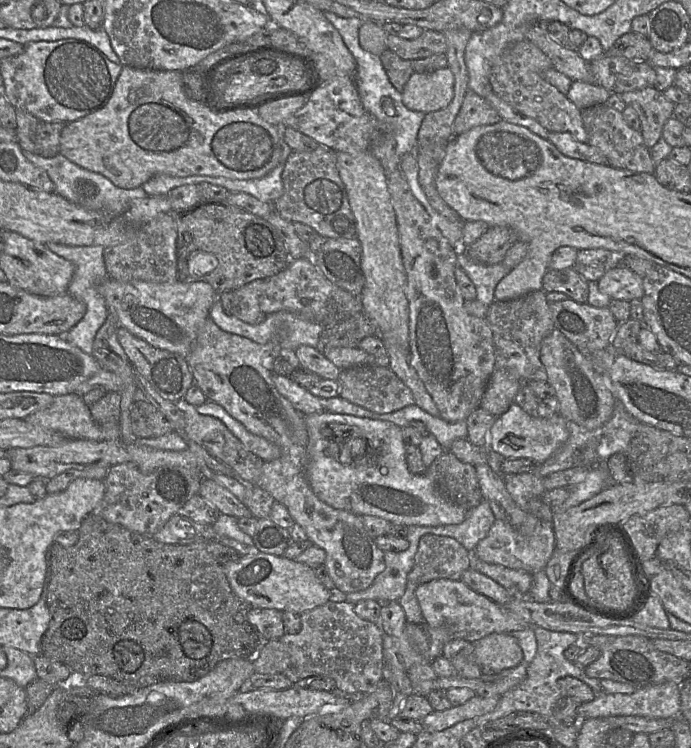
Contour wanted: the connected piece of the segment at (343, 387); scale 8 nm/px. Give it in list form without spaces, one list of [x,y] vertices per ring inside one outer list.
[[[362,365],[344,369],[338,382],[340,397],[378,414],[391,413],[415,404],[411,390],[389,367]]]

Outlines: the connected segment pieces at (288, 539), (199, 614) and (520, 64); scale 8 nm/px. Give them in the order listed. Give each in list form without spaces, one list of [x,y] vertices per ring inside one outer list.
[[[269,517],[259,519],[252,539],[260,552],[275,556],[282,556],[287,547],[293,543],[290,529],[277,525]]]
[[[96,513],[84,518],[78,530],[78,540],[70,547],[53,544],[50,548],[51,578],[47,592],[47,606],[50,612],[48,628],[42,636],[40,654],[60,662],[72,673],[84,677],[103,675],[121,682],[157,681],[193,682],[227,659],[253,659],[263,644],[263,638],[248,621],[252,605],[239,598],[232,591],[225,575],[225,565],[238,560],[241,555],[217,539],[203,540],[190,544],[164,544],[150,536],[132,532],[120,525],[109,523]]]
[[[524,39],[507,47],[496,59],[490,73],[492,91],[508,103],[519,114],[532,118],[549,132],[568,132],[577,141],[587,143],[587,134],[583,126],[581,109],[579,109],[566,95],[547,82],[543,73],[551,68],[552,62],[548,56],[532,42]]]

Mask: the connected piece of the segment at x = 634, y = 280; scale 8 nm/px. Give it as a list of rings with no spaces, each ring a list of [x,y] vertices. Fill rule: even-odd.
[[[620,264],[610,267],[597,283],[600,292],[615,300],[641,300],[644,294],[641,278]]]

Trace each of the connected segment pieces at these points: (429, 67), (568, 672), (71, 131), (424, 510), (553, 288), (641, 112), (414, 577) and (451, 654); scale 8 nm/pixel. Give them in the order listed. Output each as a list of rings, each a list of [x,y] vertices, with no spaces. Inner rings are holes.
[[[386,49],[379,57],[390,82],[401,93],[412,74],[432,72],[448,66],[446,53],[418,59],[403,59]]]
[[[533,627],[537,640],[537,653],[527,668],[526,679],[513,689],[506,692],[500,699],[496,709],[494,720],[505,717],[514,712],[534,712],[544,717],[551,717],[556,703],[562,699],[559,680],[571,676],[581,680],[595,691],[596,694],[603,693],[601,680],[589,678],[583,668],[578,664],[567,660],[564,652],[574,644],[583,644],[584,636],[546,630],[542,627]]]
[[[123,66],[107,103],[97,111],[65,124],[59,154],[76,165],[99,173],[123,189],[141,187],[156,175],[261,178],[281,162],[282,127],[264,121],[258,110],[213,112],[205,102],[190,99],[183,88],[183,71],[150,70]]]
[[[329,411],[305,415],[305,423],[308,431],[306,477],[314,493],[329,506],[352,512],[356,515],[372,515],[383,518],[393,524],[440,526],[459,524],[463,522],[468,509],[459,506],[447,499],[437,488],[435,482],[426,474],[413,474],[406,463],[403,430],[396,424],[378,419],[363,418],[348,414],[339,414]],[[339,425],[351,425],[360,429],[362,437],[367,442],[367,456],[360,460],[353,460],[351,464],[340,462],[342,452],[340,443],[337,443],[337,435],[333,432],[333,439],[324,436],[324,429],[330,431],[339,429]]]
[[[576,268],[548,270],[542,280],[544,292],[562,292],[577,303],[587,303],[589,296],[588,282]]]
[[[654,87],[624,92],[620,97],[636,111],[645,145],[651,148],[662,137],[663,126],[673,116],[675,104]]]
[[[425,534],[420,538],[418,550],[414,558],[414,566],[407,576],[404,595],[398,600],[403,608],[408,623],[423,624],[422,615],[415,591],[421,584],[436,579],[460,580],[464,571],[470,568],[468,550],[454,538]]]
[[[461,638],[452,639],[444,645],[442,655],[452,663],[458,676],[481,677],[482,670],[475,661],[474,643]]]

